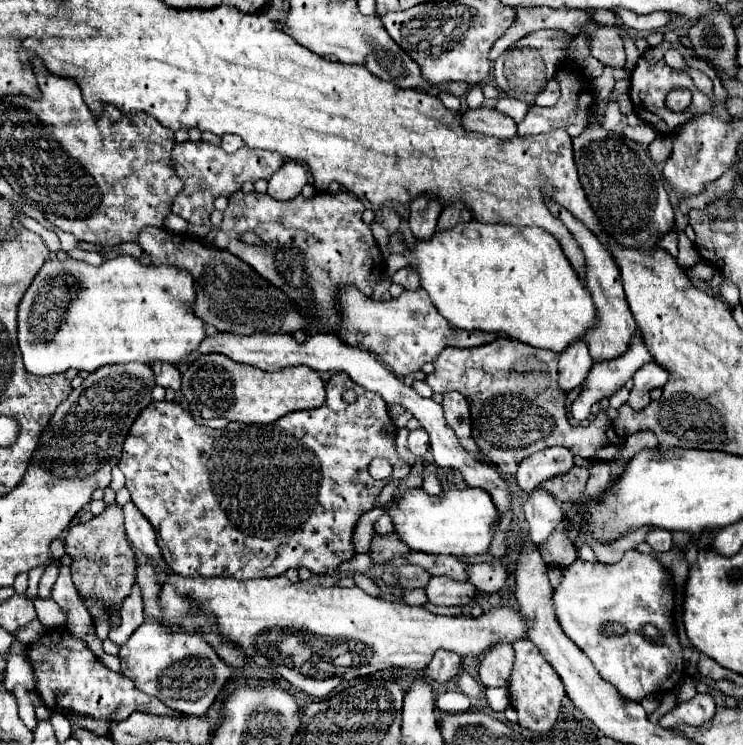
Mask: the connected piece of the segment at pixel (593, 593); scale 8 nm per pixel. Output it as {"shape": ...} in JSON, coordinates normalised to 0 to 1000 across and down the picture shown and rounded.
{"shape":[[[848,740],[840,742],[837,753],[824,758],[791,756],[775,750],[770,758],[756,764],[756,780],[743,793],[743,809],[746,809],[748,831],[756,847],[762,850],[762,855],[773,860],[791,879],[808,909],[821,919],[826,919],[837,936],[845,936],[851,941],[864,941],[869,933],[902,928],[918,917],[921,874],[913,863],[902,826],[907,812],[902,772],[880,745]]]}

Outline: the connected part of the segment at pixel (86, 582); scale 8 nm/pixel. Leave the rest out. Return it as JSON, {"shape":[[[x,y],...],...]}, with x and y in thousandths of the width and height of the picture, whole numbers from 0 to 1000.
{"shape":[[[156,675],[145,678],[118,702],[94,707],[89,721],[89,742],[97,745],[97,780],[105,799],[132,804],[140,817],[148,817],[148,812],[162,815],[162,807],[172,801],[178,780],[183,777],[183,745],[167,715],[164,681]]]}

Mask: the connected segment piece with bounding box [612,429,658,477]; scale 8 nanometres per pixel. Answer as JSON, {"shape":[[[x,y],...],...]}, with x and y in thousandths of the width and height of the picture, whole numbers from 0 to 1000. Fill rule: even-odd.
{"shape":[[[875,576],[856,579],[856,581],[845,584],[845,587],[843,587],[840,608],[834,608],[834,613],[832,613],[832,624],[829,624],[829,619],[824,621],[824,640],[829,640],[832,635],[837,635],[840,621],[848,619],[861,603],[869,603],[869,600],[886,600],[886,589],[883,589],[883,584],[880,584]]]}

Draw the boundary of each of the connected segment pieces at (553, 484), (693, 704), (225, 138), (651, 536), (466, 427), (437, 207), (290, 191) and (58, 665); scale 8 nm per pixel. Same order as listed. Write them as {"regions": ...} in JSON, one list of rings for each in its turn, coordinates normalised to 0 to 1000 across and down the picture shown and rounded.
{"regions":[[[[773,624],[764,635],[754,635],[748,640],[735,643],[729,654],[738,656],[751,672],[775,672],[786,662],[791,640],[794,640],[791,627]]],[[[939,930],[934,938],[913,944],[902,957],[896,957],[886,970],[896,979],[907,979],[913,973],[945,973],[956,968],[964,957],[964,944],[956,933]]],[[[304,179],[296,184],[296,197],[304,203],[304,205],[315,205],[318,200],[323,200],[328,195],[328,189],[312,179]]],[[[878,710],[878,715],[872,715],[869,729],[880,740],[899,740],[904,734],[904,715],[894,715],[894,710]]],[[[603,525],[595,536],[595,549],[603,570],[611,576],[616,589],[633,589],[635,587],[635,562],[633,562],[633,546],[630,538],[614,528]]],[[[563,262],[552,272],[552,307],[560,321],[576,321],[587,310],[590,291],[595,286],[595,270],[576,264],[576,262]]],[[[388,216],[380,221],[377,230],[371,230],[366,235],[366,240],[361,243],[361,262],[377,270],[388,270],[396,267],[398,262],[404,262],[406,251],[415,246],[415,235],[409,221],[404,221],[401,216]]],[[[70,844],[54,860],[40,866],[38,885],[46,895],[48,928],[54,930],[59,946],[73,957],[100,954],[143,968],[164,968],[180,954],[226,960],[226,962],[253,962],[248,957],[231,954],[215,938],[202,936],[191,928],[186,928],[186,938],[183,938],[180,917],[172,909],[153,903],[143,893],[137,893],[137,887],[110,860],[97,858],[97,852],[89,844]]]]}

